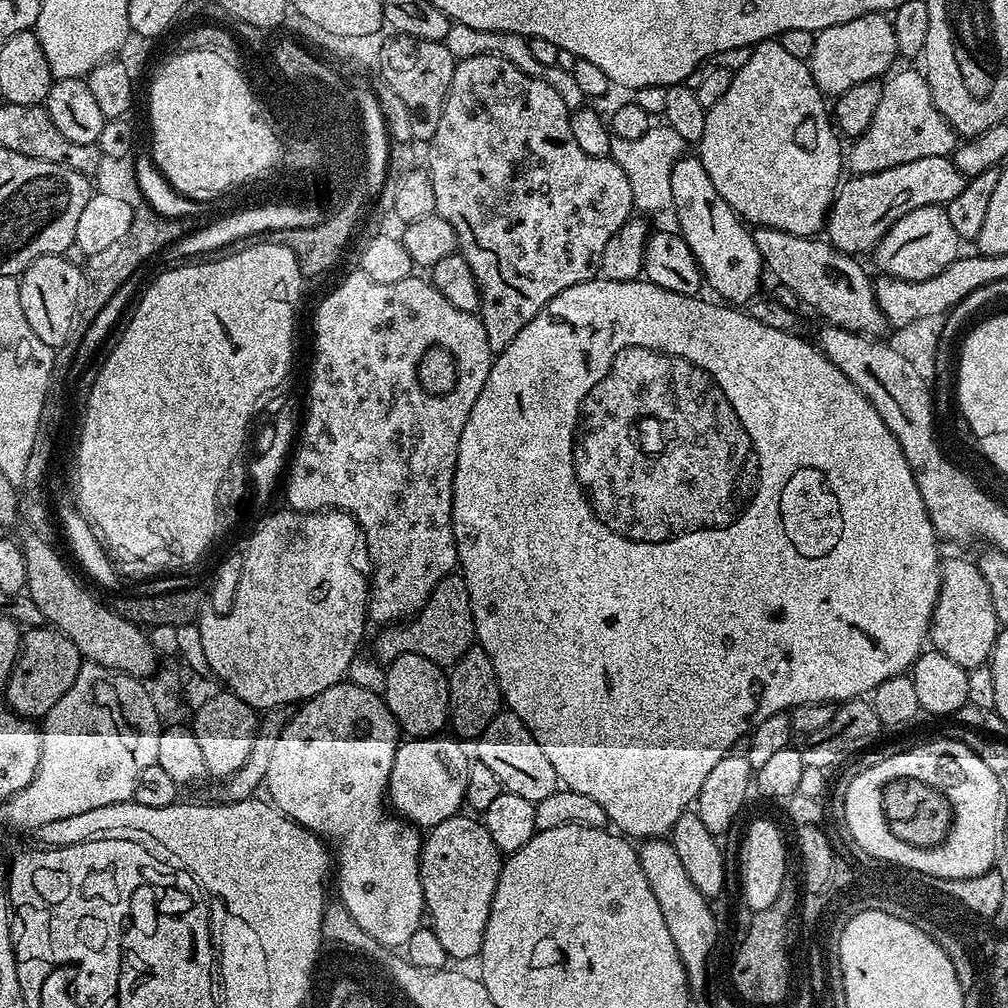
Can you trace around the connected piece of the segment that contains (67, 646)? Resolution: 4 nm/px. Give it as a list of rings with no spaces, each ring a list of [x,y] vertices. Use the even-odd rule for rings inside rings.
[[[51,626],[29,628],[21,635],[18,667],[2,690],[3,699],[8,701],[8,707],[17,716],[33,722],[39,721],[47,716],[58,698],[62,698],[62,694],[74,686],[74,678],[78,678],[81,663],[78,646],[74,646],[74,642],[70,642],[70,638],[63,636],[58,629]]]

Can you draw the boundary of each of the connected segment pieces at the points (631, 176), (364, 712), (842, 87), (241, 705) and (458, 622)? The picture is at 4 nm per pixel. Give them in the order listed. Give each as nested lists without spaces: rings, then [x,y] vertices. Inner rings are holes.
[[[665,124],[651,125],[648,130],[634,141],[613,137],[609,157],[622,169],[631,184],[633,207],[642,212],[669,211],[672,207],[670,194],[670,175],[683,156],[688,142],[674,129]]]
[[[341,682],[330,686],[326,690],[322,690],[322,694],[318,694],[310,701],[301,703],[298,711],[300,713],[296,717],[293,715],[289,719],[288,725],[282,730],[282,734],[274,746],[274,754],[270,757],[270,770],[266,781],[266,792],[268,788],[267,799],[275,804],[285,816],[289,816],[292,820],[298,821],[303,828],[308,828],[316,833],[317,836],[327,841],[334,849],[334,880],[335,883],[336,880],[340,883],[338,900],[339,903],[346,906],[346,910],[350,910],[350,918],[354,918],[354,922],[358,922],[358,926],[362,926],[362,930],[366,930],[366,934],[370,934],[370,938],[374,938],[385,949],[403,949],[410,942],[412,935],[422,926],[422,921],[426,916],[426,909],[424,906],[422,878],[420,877],[421,833],[413,825],[405,822],[386,807],[390,770],[394,766],[396,748],[402,743],[400,727],[396,725],[394,714],[390,714],[390,710],[386,706],[381,693],[371,692],[351,682]]]
[[[871,12],[816,33],[810,67],[818,90],[825,97],[838,98],[850,90],[850,86],[858,86],[858,82],[880,80],[895,60],[898,60],[898,53],[893,21],[883,12]]]
[[[227,690],[219,691],[209,700],[201,702],[200,709],[192,716],[190,727],[194,738],[198,738],[198,746],[204,755],[208,776],[227,778],[242,770],[242,766],[254,750],[258,712],[246,702],[242,702],[242,698],[238,698],[234,693]]]
[[[453,574],[442,578],[415,616],[381,627],[377,632],[380,633],[376,636],[374,656],[385,666],[394,663],[402,654],[418,654],[441,666],[456,664],[476,640],[472,603],[463,575]]]

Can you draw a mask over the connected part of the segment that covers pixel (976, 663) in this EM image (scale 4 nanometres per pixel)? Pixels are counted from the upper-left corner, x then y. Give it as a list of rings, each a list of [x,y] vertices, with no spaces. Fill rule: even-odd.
[[[945,559],[940,570],[940,593],[928,624],[931,647],[958,662],[958,666],[979,668],[989,663],[997,631],[990,586],[986,586],[986,578],[982,578],[979,563]]]

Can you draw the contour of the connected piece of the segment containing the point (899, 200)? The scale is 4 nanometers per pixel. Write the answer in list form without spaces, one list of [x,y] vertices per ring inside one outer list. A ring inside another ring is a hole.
[[[935,156],[902,162],[881,172],[853,175],[848,179],[836,190],[826,221],[826,239],[840,252],[861,254],[871,253],[902,214],[910,214],[910,210],[918,210],[922,206],[946,206],[954,202],[954,198],[962,194],[966,178],[951,158]]]

